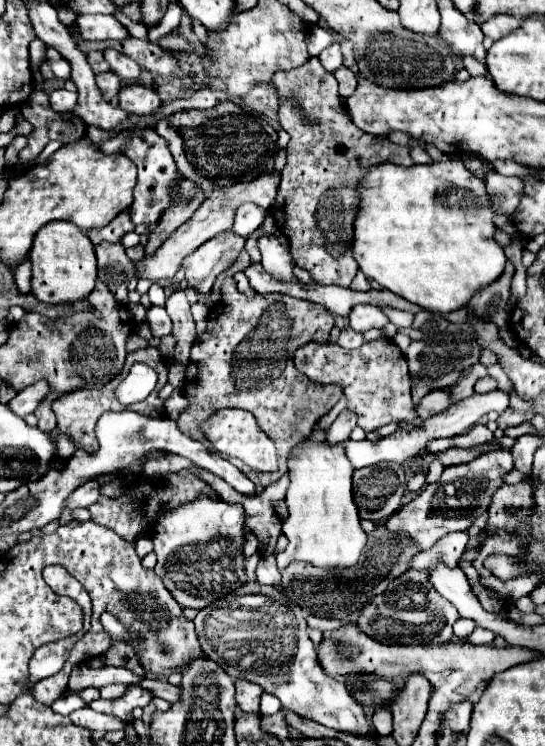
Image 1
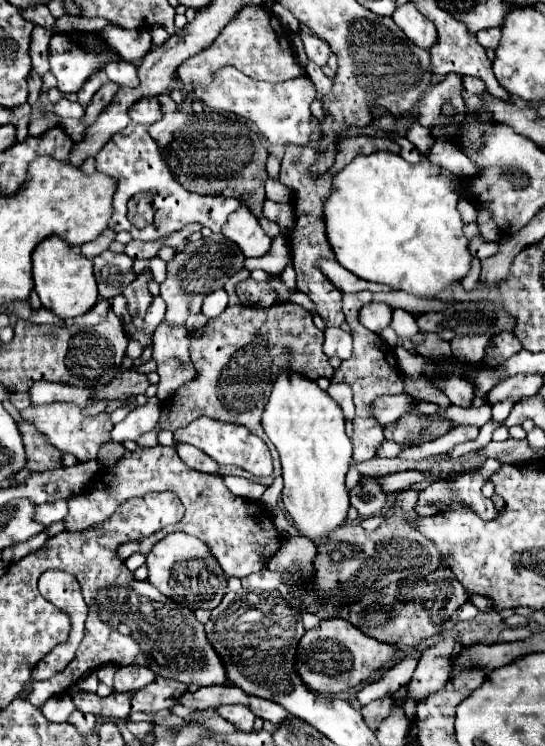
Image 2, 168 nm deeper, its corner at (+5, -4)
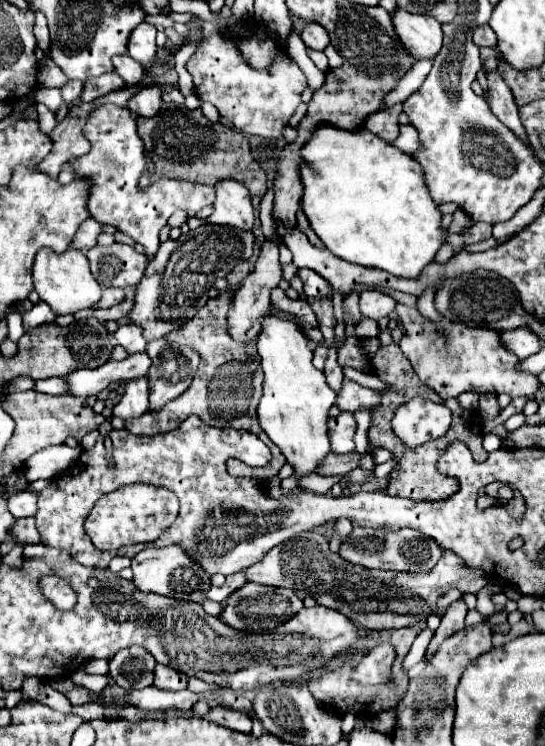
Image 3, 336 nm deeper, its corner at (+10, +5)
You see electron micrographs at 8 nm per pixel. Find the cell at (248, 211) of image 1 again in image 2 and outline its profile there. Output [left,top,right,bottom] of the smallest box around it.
[95,123,241,241]

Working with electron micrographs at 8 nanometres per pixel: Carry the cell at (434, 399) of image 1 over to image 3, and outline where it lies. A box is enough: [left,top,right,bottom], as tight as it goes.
[336,378,380,412]

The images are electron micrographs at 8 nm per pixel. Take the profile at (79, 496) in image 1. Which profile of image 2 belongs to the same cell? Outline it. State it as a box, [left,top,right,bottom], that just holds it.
[35,499,67,527]

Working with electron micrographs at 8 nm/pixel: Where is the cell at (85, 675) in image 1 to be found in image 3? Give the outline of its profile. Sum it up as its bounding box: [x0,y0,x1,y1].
[110,646,156,690]

